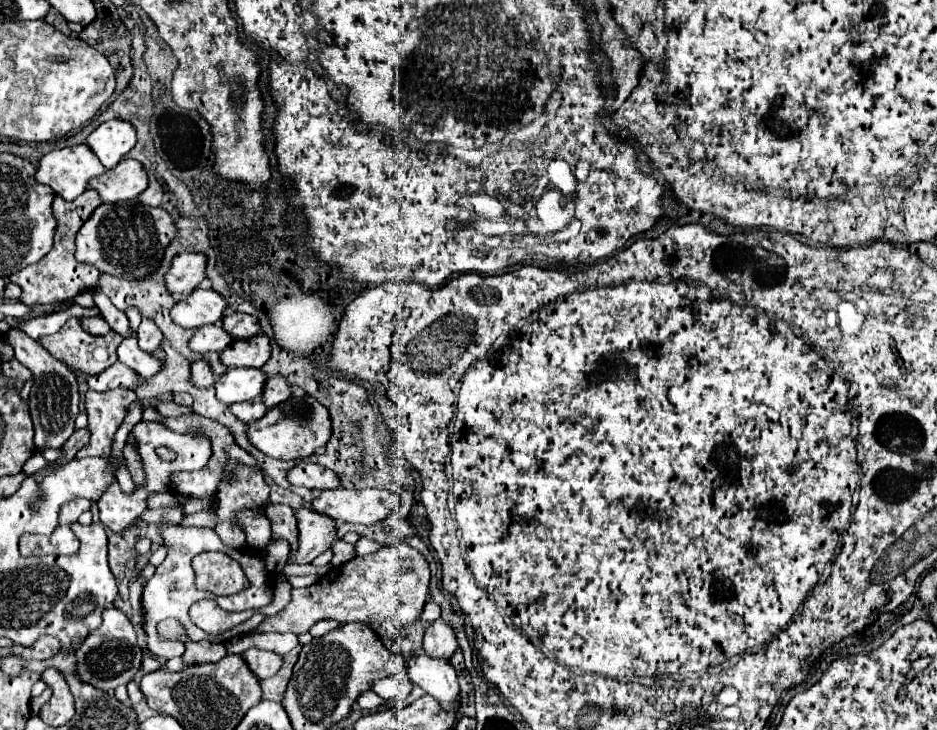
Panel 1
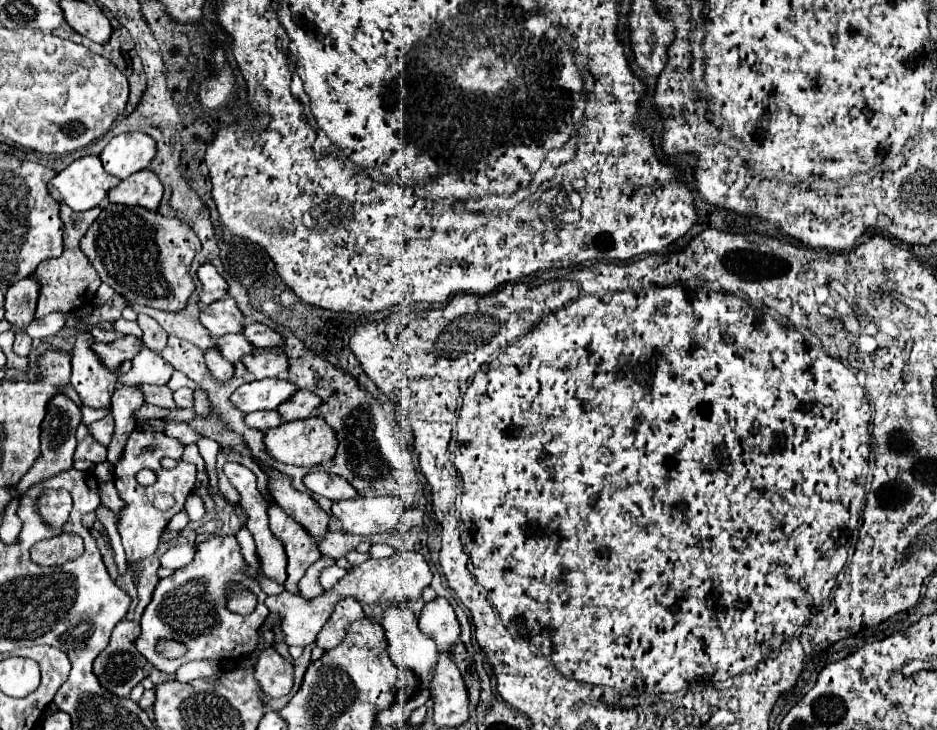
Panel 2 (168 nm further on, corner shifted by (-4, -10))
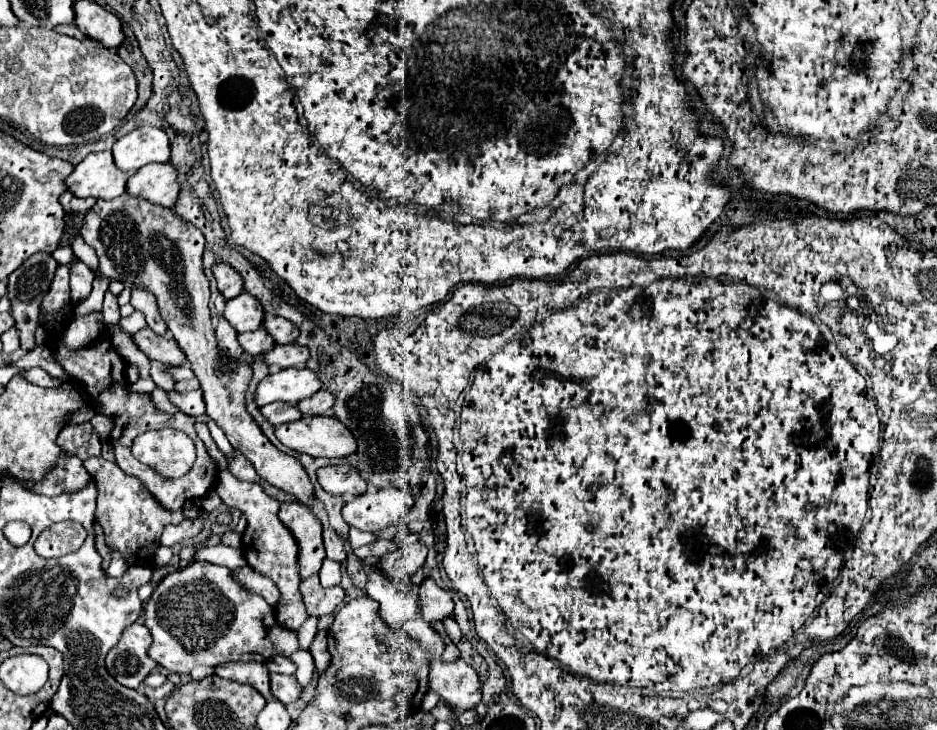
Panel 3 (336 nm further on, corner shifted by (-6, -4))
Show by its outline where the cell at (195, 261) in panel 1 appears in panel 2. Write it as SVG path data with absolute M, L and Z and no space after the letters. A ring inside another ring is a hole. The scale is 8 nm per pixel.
M210 263L200 265L198 271L196 271L196 275L198 275L200 283L202 283L202 293L200 293L200 297L198 297L202 305L210 305L210 303L214 303L214 301L218 301L218 299L224 297L228 285L226 285L226 281L216 273L214 265L210 265Z

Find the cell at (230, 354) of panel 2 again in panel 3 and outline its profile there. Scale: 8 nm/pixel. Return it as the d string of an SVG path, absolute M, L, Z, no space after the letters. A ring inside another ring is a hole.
M258 329L252 333L240 333L240 345L246 353L256 357L260 353L264 355L266 351L270 351L274 347L274 339L264 329Z

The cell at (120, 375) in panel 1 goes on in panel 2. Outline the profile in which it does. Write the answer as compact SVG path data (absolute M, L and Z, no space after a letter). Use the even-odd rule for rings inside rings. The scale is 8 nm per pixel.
M142 383L142 385L136 385L136 387L142 391L146 403L158 405L158 407L176 407L176 403L172 399L172 391L166 385L148 385L148 383Z

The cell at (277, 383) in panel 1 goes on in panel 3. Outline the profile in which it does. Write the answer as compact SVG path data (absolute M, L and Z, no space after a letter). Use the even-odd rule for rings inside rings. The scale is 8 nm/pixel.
M328 389L318 391L318 395L312 395L312 399L304 399L302 403L298 403L298 409L302 411L302 415L324 415L330 413L334 405L334 395Z

